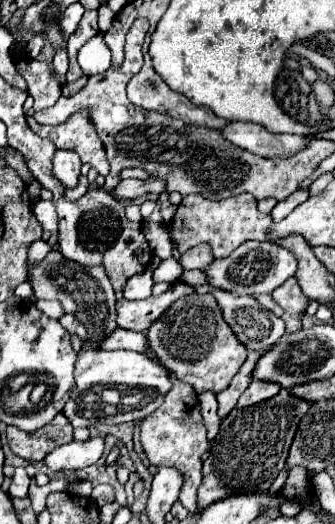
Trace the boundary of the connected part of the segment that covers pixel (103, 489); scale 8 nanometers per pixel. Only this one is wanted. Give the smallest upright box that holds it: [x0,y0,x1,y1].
[90,484,115,508]

